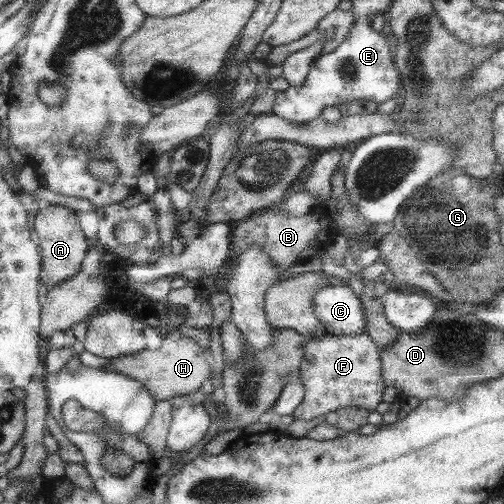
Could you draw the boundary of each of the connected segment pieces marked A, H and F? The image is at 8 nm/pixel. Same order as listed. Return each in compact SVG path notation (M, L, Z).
M52 199L44 210L39 210L33 220L33 229L38 237L40 252L40 285L51 288L74 276L80 270L81 259L85 256L89 241L85 239L76 218L76 212L67 202Z
M163 338L161 348L141 350L133 354L111 358L101 369L117 371L141 383L156 401L167 401L183 395L196 395L205 380L211 378L211 368L207 362L207 350L203 350L195 340L179 338L177 342Z
M327 332L327 336L307 339L297 372L304 395L294 408L292 418L310 421L343 407L361 407L369 412L375 410L385 390L385 382L381 378L379 351L375 342L364 334L347 337Z

